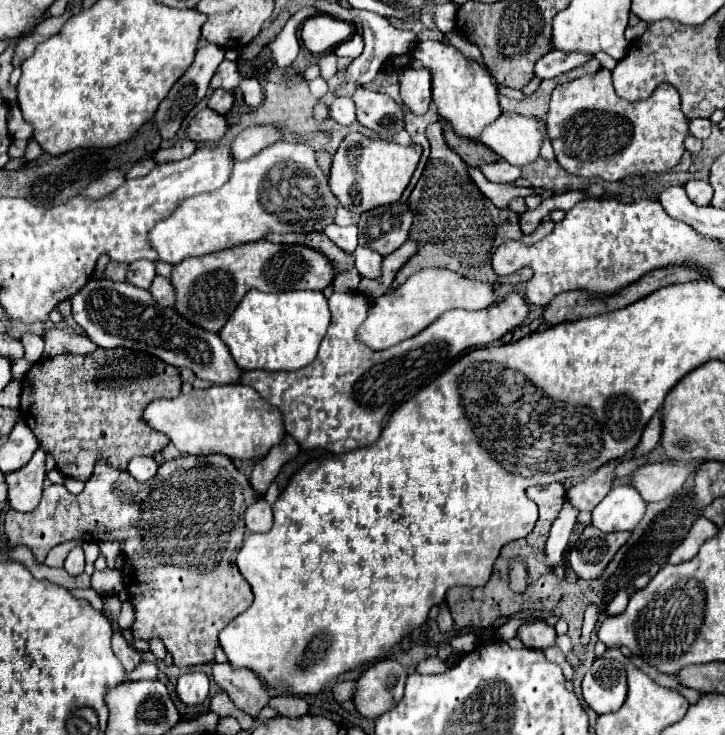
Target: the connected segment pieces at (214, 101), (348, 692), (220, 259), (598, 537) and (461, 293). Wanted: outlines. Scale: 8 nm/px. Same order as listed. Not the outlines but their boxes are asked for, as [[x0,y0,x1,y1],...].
[[208,90,234,114],[332,682,354,702],[170,240,334,332],[568,526,630,580],[356,268,500,350]]

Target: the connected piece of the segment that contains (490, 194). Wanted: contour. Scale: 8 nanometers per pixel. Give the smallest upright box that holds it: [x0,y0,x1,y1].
[470,168,546,208]

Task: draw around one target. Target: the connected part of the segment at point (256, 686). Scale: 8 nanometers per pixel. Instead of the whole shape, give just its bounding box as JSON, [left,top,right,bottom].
[212,662,270,718]

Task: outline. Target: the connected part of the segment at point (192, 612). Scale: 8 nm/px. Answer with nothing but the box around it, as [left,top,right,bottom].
[6,454,260,668]

